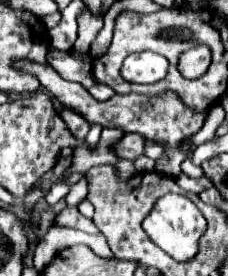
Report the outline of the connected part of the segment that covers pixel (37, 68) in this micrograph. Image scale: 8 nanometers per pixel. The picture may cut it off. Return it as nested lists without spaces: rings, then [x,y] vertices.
[[[20,59],[16,63],[16,67],[22,71],[22,73],[32,73],[40,85],[50,93],[54,95],[66,109],[70,111],[76,111],[78,115],[82,115],[90,125],[102,125],[102,127],[118,127],[122,131],[130,131],[130,133],[140,133],[144,135],[146,139],[162,145],[166,149],[166,153],[156,161],[156,167],[154,171],[162,173],[162,175],[168,175],[172,179],[176,179],[182,169],[182,161],[190,157],[190,151],[184,151],[182,145],[192,137],[196,135],[200,129],[202,129],[202,123],[204,123],[204,115],[206,111],[202,113],[196,113],[188,107],[184,107],[180,103],[180,99],[176,99],[176,95],[172,95],[170,91],[160,95],[160,97],[146,97],[146,95],[138,95],[138,93],[126,93],[126,95],[114,95],[112,99],[100,103],[96,99],[92,99],[92,95],[80,85],[80,83],[72,83],[72,81],[66,81],[62,79],[50,65],[46,63],[36,63],[36,61],[30,61],[28,59]]]

